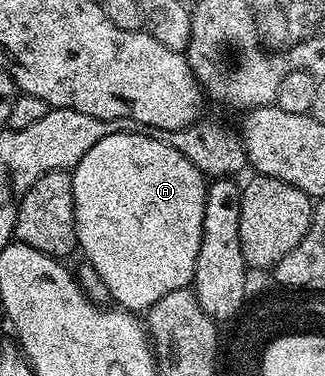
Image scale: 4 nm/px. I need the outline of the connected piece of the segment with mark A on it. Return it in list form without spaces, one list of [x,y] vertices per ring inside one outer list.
[[[141,130],[111,131],[103,139],[96,141],[96,145],[92,145],[92,149],[88,149],[88,153],[84,153],[82,160],[72,169],[72,197],[74,198],[74,212],[76,213],[76,237],[78,238],[80,251],[86,254],[83,255],[85,262],[90,263],[92,268],[99,273],[104,284],[108,285],[108,293],[111,300],[119,308],[142,313],[150,308],[153,303],[160,301],[160,297],[164,297],[181,287],[191,286],[194,278],[196,257],[200,253],[208,179],[207,176],[202,174],[200,169],[196,169],[196,165],[192,165],[192,161],[188,161],[188,157],[184,157],[184,153],[180,153],[165,138],[159,137],[154,133],[141,135],[138,131]]]

